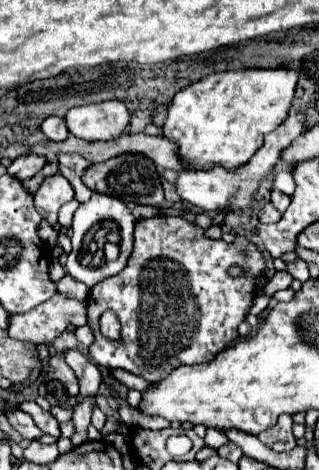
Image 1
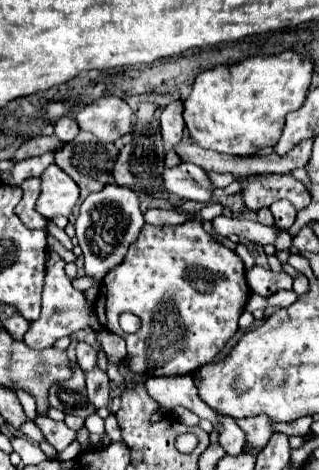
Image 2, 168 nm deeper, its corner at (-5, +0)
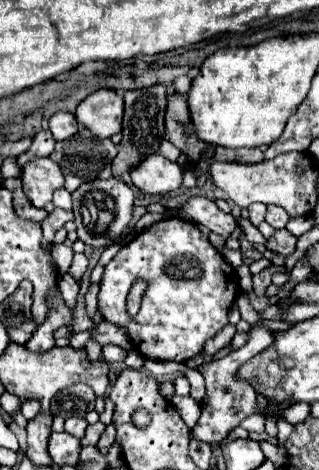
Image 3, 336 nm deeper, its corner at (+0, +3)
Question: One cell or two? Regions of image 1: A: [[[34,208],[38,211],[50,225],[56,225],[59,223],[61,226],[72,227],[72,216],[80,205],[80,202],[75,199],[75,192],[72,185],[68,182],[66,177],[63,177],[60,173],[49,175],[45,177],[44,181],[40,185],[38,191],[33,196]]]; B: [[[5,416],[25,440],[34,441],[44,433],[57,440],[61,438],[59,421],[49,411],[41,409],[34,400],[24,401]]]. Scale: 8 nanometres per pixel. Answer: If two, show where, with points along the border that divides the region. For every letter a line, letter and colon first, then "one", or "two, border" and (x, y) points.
A: two, border (74, 199), (72, 198), (66, 202), (57, 212), (57, 220), (59, 222)
B: two, border (18, 407), (33, 420), (33, 423), (42, 434)

